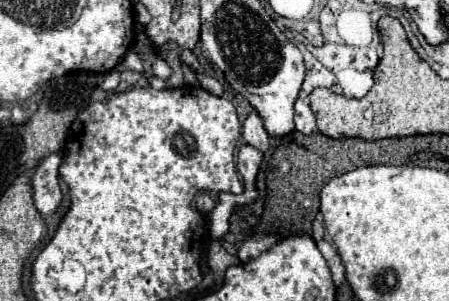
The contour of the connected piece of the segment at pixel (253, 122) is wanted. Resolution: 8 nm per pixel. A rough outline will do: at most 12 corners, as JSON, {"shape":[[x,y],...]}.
{"shape":[[256,111],[246,117],[242,137],[262,153],[270,147],[264,119]]}

